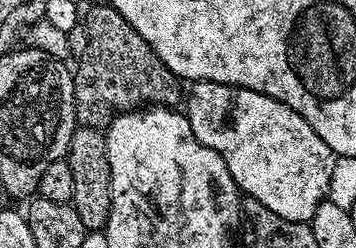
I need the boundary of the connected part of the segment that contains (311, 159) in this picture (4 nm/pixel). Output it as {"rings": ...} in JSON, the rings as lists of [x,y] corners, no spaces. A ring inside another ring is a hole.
{"rings":[[[197,82],[190,89],[191,99],[187,102],[185,113],[195,138],[223,157],[240,191],[256,198],[265,204],[265,208],[269,208],[269,212],[285,220],[310,223],[319,205],[327,198],[329,180],[333,176],[333,164],[337,156],[329,144],[325,144],[325,140],[321,140],[321,136],[317,136],[317,132],[313,132],[307,121],[293,112],[293,108],[261,92],[216,82]]]}

